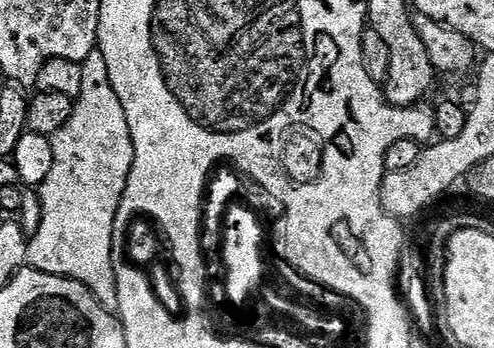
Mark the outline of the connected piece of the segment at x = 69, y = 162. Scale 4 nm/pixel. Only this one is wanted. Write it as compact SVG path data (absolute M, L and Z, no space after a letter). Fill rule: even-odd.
M93 50L80 61L81 73L83 74L83 86L79 86L79 94L73 101L73 113L71 118L67 118L67 126L59 130L51 137L54 148L54 162L52 163L51 174L40 184L39 195L42 206L42 224L37 233L29 241L29 263L28 267L37 268L47 274L56 276L66 276L68 280L79 282L91 290L91 294L101 305L111 313L116 313L119 306L119 290L117 289L117 279L113 273L113 223L115 214L119 210L119 202L123 198L123 190L127 186L127 178L131 176L131 166L133 165L133 143L131 142L131 130L127 126L127 114L123 114L123 102L119 102L119 94L115 94L115 86L111 86L111 74L107 74L107 58L99 50Z

